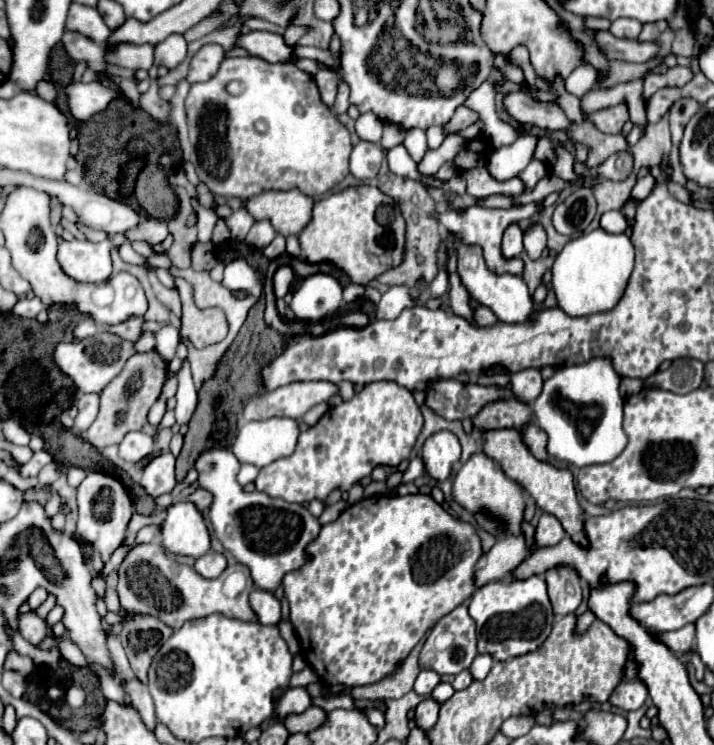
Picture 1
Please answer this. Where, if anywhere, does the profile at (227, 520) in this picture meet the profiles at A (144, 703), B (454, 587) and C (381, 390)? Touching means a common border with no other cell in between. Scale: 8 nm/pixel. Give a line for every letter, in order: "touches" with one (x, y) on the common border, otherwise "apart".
A: apart
B: touches (304, 562)
C: touches (280, 498)

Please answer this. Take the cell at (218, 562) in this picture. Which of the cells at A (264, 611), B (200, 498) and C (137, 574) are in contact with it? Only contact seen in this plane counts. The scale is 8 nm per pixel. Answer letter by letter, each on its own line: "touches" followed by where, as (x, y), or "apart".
A: apart
B: apart
C: touches (204, 576)

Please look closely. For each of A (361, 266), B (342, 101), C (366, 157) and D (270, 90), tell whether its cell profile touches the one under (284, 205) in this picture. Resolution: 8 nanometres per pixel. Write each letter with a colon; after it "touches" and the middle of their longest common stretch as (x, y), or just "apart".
A: touches (311, 218)
B: apart
C: apart
D: touches (283, 190)

